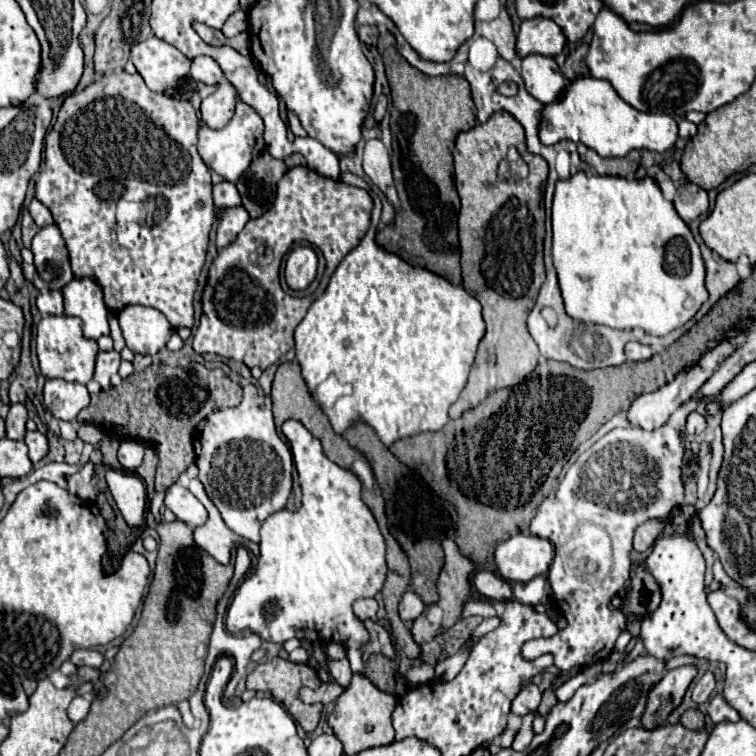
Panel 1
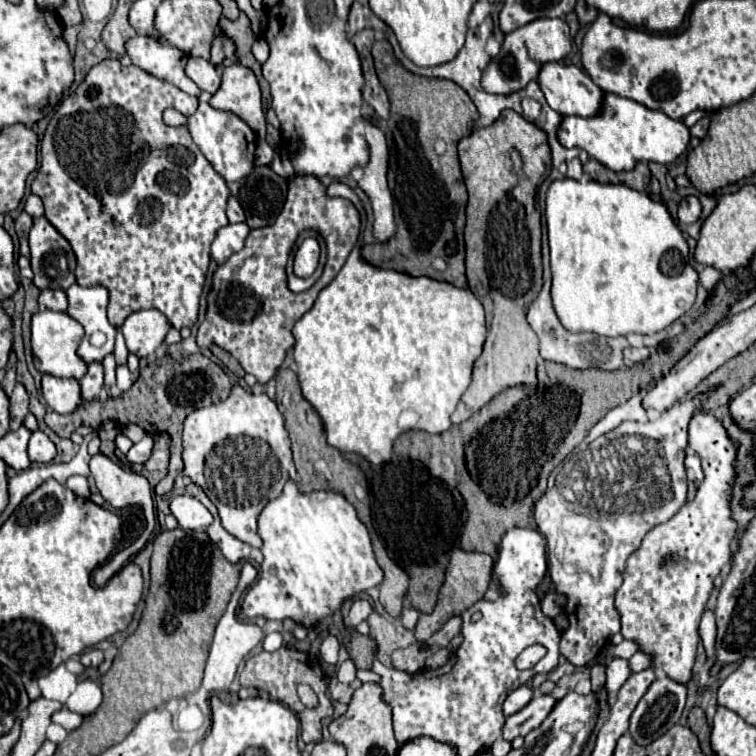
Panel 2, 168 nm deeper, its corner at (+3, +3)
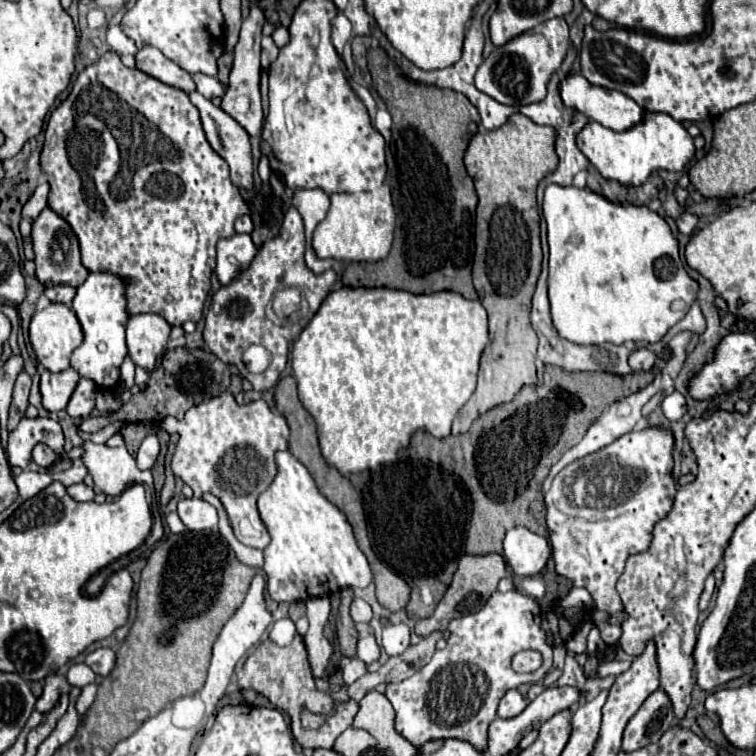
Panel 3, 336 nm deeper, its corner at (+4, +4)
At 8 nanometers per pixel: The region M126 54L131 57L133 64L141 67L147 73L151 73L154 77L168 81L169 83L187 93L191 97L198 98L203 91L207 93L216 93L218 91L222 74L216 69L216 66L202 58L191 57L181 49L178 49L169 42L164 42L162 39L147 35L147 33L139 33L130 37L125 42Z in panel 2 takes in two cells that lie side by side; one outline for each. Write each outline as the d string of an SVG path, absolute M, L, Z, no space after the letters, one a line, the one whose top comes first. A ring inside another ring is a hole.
M147 33L130 37L124 47L126 54L137 67L158 79L168 81L191 97L199 97L202 90L185 73L190 55L181 49Z
M189 56L185 73L189 79L197 84L199 89L207 93L216 93L220 87L222 74L210 61Z

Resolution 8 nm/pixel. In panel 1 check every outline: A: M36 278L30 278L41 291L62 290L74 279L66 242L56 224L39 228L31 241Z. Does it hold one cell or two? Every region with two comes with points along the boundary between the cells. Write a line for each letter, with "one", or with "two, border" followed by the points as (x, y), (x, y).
A: one

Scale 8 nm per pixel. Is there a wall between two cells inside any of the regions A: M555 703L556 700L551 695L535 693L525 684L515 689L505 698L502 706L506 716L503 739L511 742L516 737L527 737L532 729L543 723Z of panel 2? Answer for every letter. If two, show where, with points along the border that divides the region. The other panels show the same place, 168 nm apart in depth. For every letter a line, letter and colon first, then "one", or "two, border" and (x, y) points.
A: two, border (535, 693), (528, 703), (506, 717)

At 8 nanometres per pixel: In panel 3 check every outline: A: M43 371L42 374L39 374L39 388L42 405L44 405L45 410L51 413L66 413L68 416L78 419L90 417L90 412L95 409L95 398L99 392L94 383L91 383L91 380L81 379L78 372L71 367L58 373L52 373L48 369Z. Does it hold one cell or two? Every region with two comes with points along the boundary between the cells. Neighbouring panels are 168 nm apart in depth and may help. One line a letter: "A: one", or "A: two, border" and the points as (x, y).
A: two, border (81, 379), (73, 389), (64, 412)

